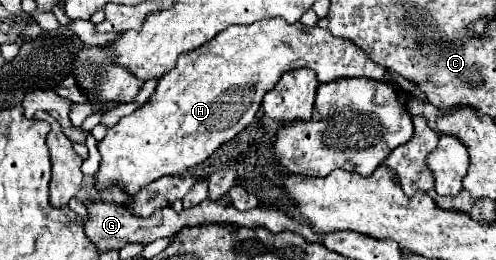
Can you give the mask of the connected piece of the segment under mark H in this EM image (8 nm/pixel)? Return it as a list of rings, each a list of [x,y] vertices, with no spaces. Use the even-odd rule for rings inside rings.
[[[271,17],[265,21],[255,21],[245,27],[243,25],[227,27],[207,45],[183,53],[177,59],[177,65],[171,71],[167,71],[165,77],[159,79],[157,91],[151,95],[151,99],[131,115],[119,119],[117,125],[107,129],[105,139],[99,141],[99,153],[103,159],[99,171],[93,177],[95,189],[101,191],[109,187],[119,187],[127,195],[135,195],[139,193],[139,189],[143,189],[145,185],[163,175],[181,175],[185,169],[203,163],[221,143],[233,139],[239,131],[243,131],[249,123],[253,123],[263,95],[275,87],[275,83],[285,71],[301,67],[313,69],[319,77],[319,83],[329,83],[341,77],[369,77],[397,85],[391,73],[383,69],[383,65],[375,65],[375,61],[371,61],[371,57],[367,57],[363,49],[353,45],[353,41],[333,37],[329,29],[321,29],[319,25],[311,27],[309,31],[299,21],[291,25],[279,17],[275,19]]]

